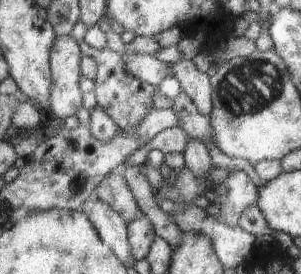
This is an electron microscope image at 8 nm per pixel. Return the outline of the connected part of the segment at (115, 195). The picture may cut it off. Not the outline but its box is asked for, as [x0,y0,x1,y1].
[96,169,140,222]

